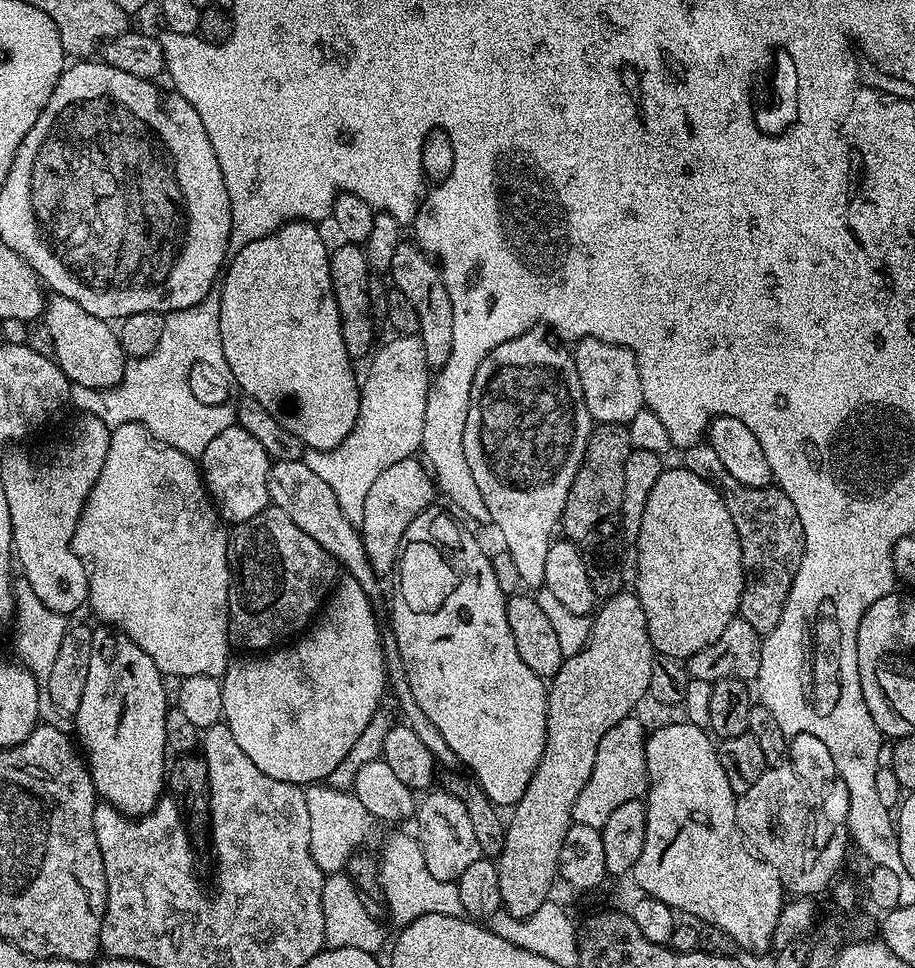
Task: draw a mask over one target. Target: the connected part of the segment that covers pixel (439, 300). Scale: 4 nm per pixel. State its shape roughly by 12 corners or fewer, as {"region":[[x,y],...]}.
{"region":[[419,244],[394,250],[390,280],[418,310],[429,369],[454,346],[454,306]]}

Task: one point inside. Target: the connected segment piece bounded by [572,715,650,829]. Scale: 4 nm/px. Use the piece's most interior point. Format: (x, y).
(620, 774)

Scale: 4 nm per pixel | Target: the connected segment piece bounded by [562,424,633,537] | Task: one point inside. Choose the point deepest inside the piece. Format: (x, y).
(596, 489)

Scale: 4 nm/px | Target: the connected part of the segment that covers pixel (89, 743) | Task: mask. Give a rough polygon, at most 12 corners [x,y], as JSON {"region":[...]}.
{"region":[[92,633],[74,717],[97,797],[166,788],[170,692],[129,636]]}

